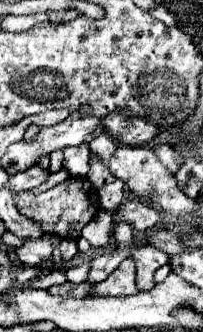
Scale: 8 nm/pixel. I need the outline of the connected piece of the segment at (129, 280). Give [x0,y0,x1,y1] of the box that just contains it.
[92,259,138,297]

